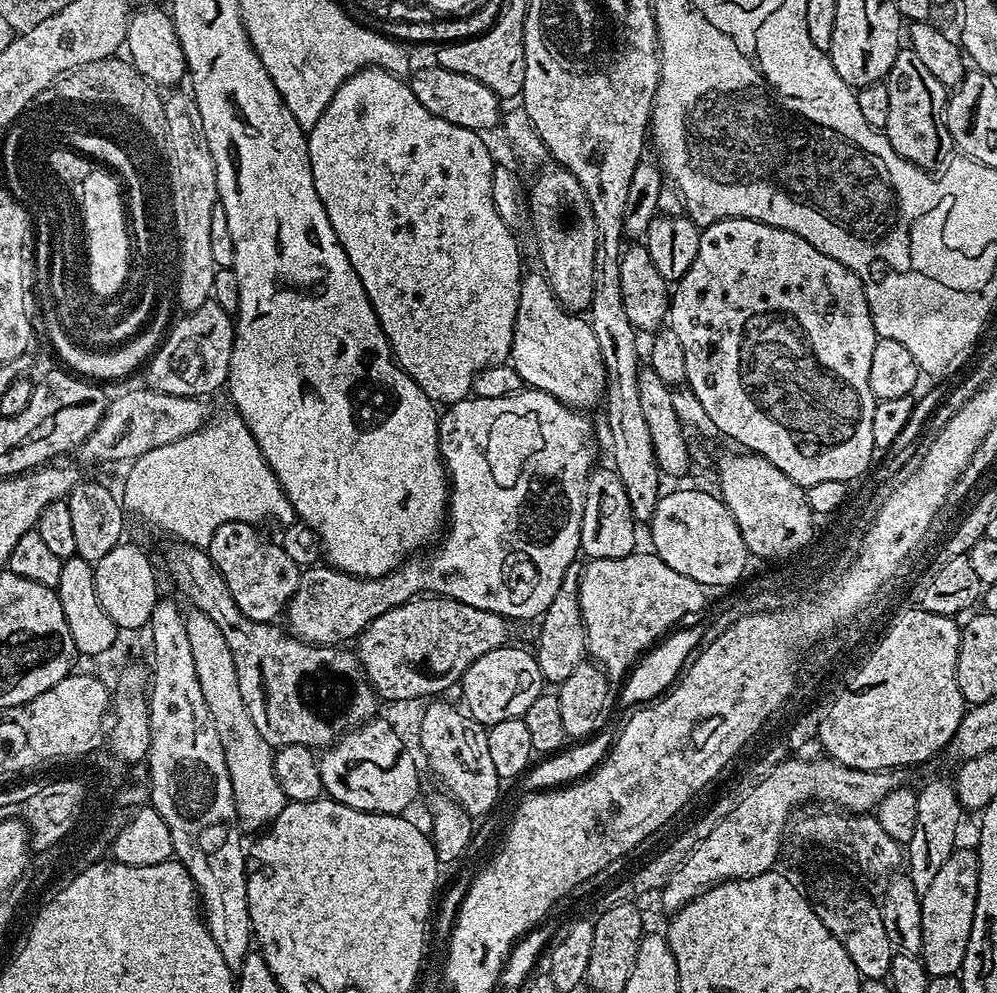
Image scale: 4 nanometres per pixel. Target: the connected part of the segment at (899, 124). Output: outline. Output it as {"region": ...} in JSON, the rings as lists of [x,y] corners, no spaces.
{"region":[[[910,46],[901,47],[900,53],[894,58],[894,66],[890,66],[886,83],[890,90],[890,118],[883,131],[890,146],[894,146],[897,154],[914,166],[925,170],[939,169],[954,152],[944,117],[949,97],[944,84],[930,74],[929,68]]]}

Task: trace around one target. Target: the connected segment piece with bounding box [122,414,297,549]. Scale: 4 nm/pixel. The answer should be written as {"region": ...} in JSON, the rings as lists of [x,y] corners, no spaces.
{"region":[[[235,414],[220,416],[170,446],[158,446],[127,465],[122,504],[129,513],[153,524],[181,544],[207,549],[218,526],[230,522],[259,525],[259,520],[288,524],[297,519],[274,470],[266,462],[254,434]]]}

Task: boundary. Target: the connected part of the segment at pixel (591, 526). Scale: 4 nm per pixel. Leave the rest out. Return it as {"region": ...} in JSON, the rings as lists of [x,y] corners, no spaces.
{"region":[[[611,467],[599,468],[589,472],[586,482],[580,552],[593,560],[626,558],[631,552],[637,551],[636,527],[638,524],[630,510],[630,498],[626,498],[626,486],[622,486],[622,478],[618,478],[618,474]]]}

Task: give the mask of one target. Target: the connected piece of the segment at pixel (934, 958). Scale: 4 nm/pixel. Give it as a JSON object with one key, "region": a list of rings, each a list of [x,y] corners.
{"region":[[[964,846],[946,858],[942,870],[934,877],[934,883],[921,895],[922,950],[919,957],[924,961],[929,977],[955,976],[964,967],[966,946],[970,942],[970,930],[974,926],[974,910],[978,898],[978,870],[980,857]]]}

